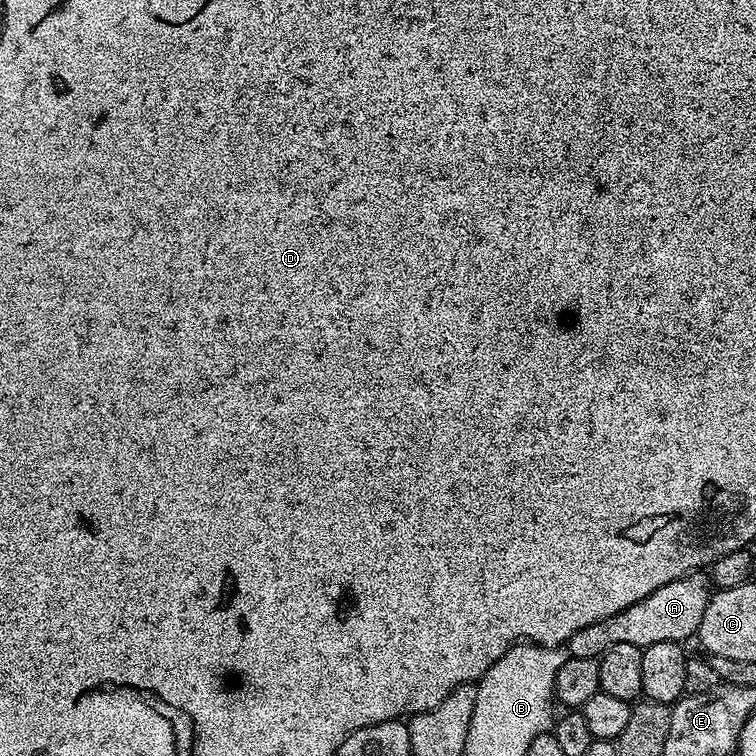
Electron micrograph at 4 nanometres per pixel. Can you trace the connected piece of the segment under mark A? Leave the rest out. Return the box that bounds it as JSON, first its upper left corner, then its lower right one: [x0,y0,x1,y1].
[567,571,713,660]

